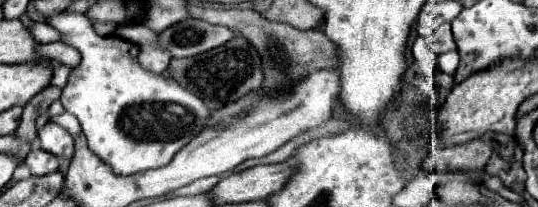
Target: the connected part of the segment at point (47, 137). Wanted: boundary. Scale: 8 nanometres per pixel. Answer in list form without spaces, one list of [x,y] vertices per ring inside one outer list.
[[[48,121],[44,127],[38,129],[38,139],[40,147],[52,155],[70,159],[74,153],[74,139],[70,137],[70,133],[66,133],[66,129],[54,125],[54,121]]]

